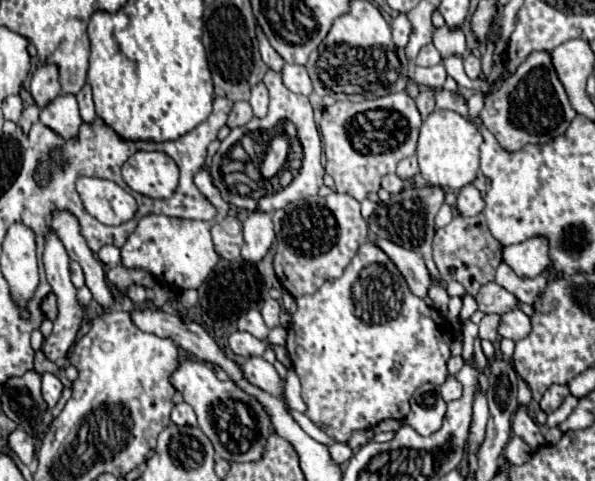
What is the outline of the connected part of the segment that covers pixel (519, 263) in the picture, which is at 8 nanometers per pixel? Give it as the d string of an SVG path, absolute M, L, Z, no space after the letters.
M534 236L504 248L504 262L522 278L534 278L550 266L548 238Z

